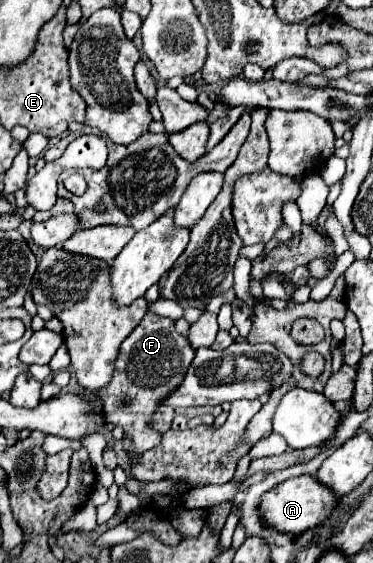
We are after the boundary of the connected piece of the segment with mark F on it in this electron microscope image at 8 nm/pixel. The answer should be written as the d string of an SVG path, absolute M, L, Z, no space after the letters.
M147 312L137 330L125 338L119 350L119 358L115 362L113 380L99 392L103 400L103 414L107 422L121 426L125 436L131 438L131 452L143 454L161 442L161 434L147 426L149 416L159 406L161 398L185 378L185 370L193 360L193 346L187 338L175 332L175 322L169 318L161 318L153 312Z

